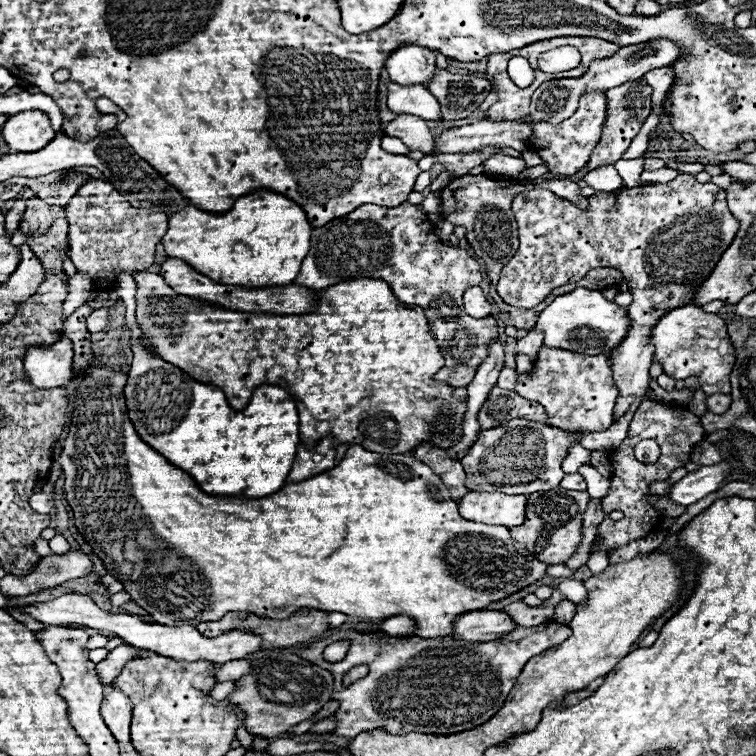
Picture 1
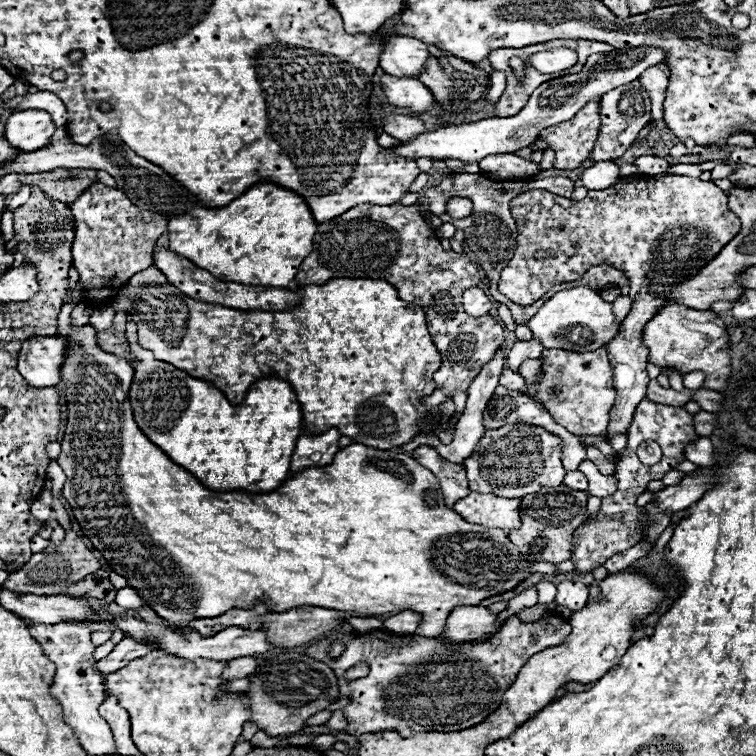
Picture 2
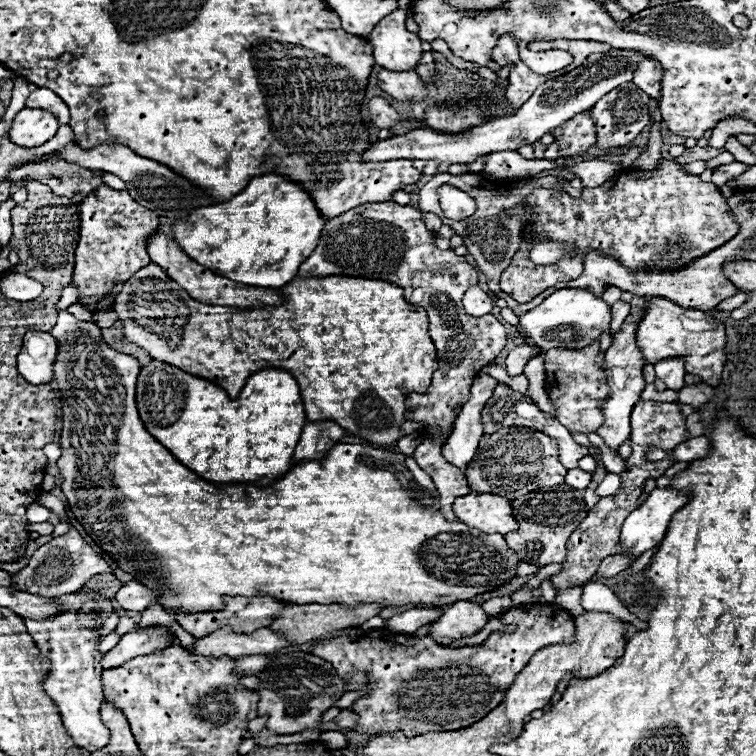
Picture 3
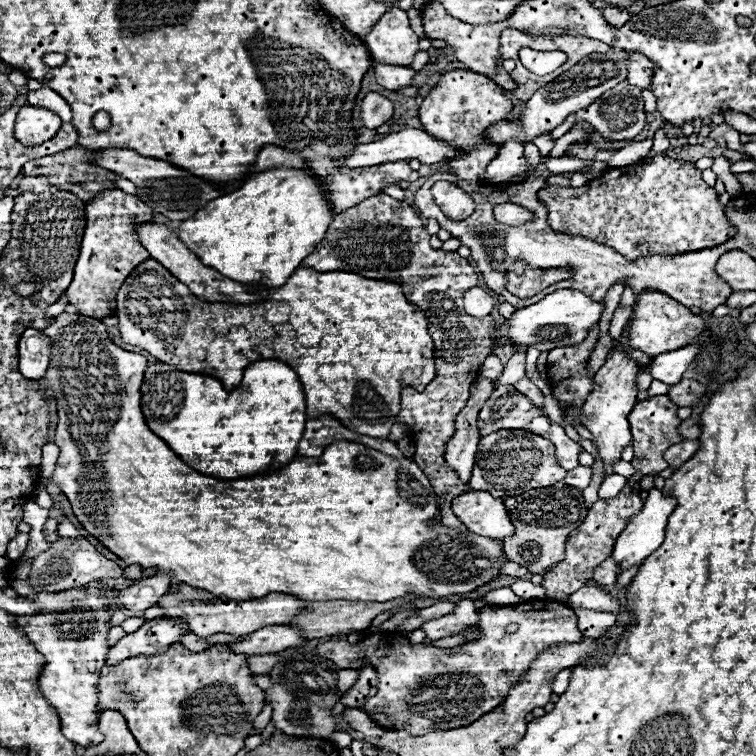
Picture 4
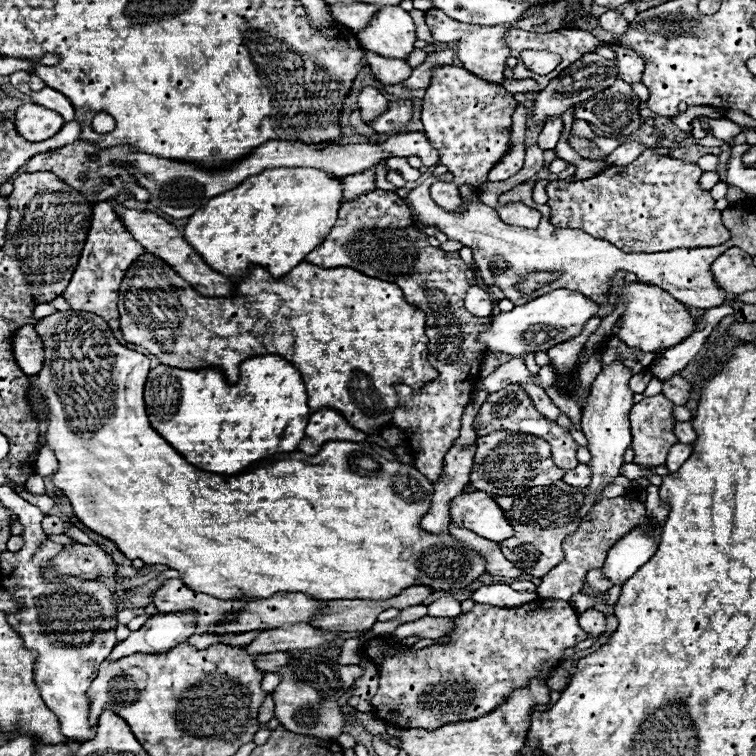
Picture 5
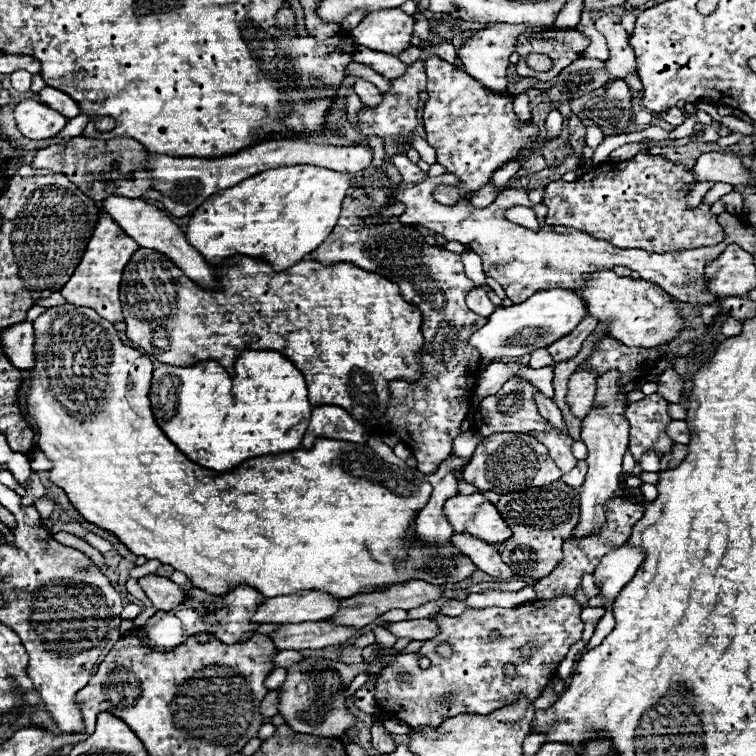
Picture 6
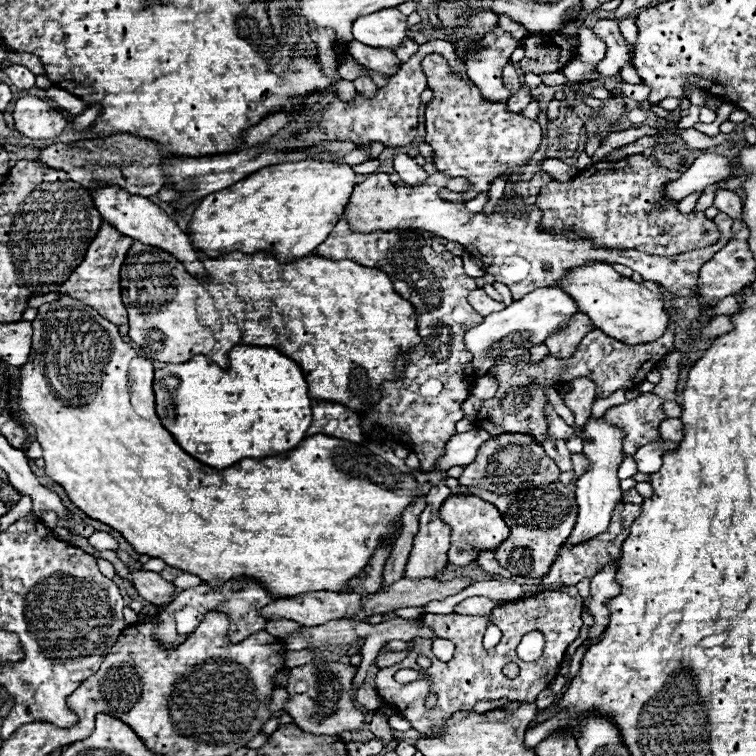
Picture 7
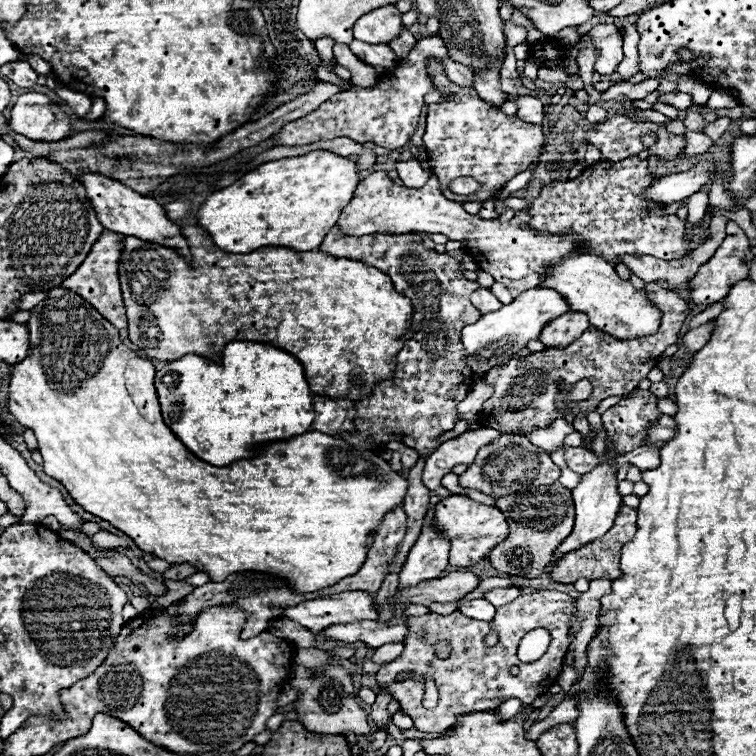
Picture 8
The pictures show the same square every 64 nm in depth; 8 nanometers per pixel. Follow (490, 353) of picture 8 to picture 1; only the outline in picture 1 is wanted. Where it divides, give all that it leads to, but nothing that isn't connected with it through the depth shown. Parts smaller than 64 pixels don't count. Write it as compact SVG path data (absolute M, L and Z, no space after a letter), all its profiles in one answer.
M576 288L568 294L556 296L552 304L538 314L534 328L544 332L544 346L564 348L570 352L594 356L606 352L606 348L610 352L610 348L616 348L618 342L622 342L622 336L626 336L628 328L628 314L626 310L618 308L614 302L606 300L602 292Z

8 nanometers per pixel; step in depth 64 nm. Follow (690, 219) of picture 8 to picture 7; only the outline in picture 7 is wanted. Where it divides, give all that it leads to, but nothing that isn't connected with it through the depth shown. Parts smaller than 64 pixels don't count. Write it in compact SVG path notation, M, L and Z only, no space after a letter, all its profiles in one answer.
M724 181L707 186L705 191L703 191L700 198L698 199L693 213L696 214L699 212L704 212L707 208L709 208L712 205L716 191L719 189L727 190L728 186Z

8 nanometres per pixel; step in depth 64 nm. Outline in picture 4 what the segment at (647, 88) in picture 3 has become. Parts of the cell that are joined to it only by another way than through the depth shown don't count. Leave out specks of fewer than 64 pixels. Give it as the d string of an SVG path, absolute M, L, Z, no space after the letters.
M634 52L630 54L628 76L626 76L628 84L634 84L638 88L650 88L652 72L654 72L654 64L650 60L646 60L642 54L634 54Z

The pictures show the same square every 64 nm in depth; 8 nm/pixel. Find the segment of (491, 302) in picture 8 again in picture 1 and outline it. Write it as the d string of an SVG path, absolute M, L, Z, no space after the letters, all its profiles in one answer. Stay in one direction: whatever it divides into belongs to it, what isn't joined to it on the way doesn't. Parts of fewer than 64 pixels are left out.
M472 286L464 292L464 310L474 318L486 318L492 312L492 304L486 300L480 286Z

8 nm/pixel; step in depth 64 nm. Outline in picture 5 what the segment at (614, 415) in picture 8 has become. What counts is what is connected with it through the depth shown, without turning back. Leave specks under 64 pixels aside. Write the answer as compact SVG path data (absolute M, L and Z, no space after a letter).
M656 394L652 398L644 398L642 402L634 404L630 410L630 426L632 434L632 450L634 450L634 464L640 464L644 468L660 466L666 462L668 450L678 442L672 434L672 428L676 424L676 418L672 416L672 402L666 400L662 394Z

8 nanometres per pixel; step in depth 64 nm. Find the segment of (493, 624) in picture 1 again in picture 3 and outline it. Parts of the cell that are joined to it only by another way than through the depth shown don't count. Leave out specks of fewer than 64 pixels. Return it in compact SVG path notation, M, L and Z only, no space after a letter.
M458 600L446 612L430 624L430 638L436 642L442 640L456 640L464 636L472 636L480 632L488 622L488 614L474 602Z

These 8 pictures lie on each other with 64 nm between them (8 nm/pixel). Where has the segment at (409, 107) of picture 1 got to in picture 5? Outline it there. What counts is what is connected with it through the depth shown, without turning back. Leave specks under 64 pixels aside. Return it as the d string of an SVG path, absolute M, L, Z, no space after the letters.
M364 50L364 60L382 84L398 84L398 80L404 80L410 74L410 66L398 58L384 58L370 50Z

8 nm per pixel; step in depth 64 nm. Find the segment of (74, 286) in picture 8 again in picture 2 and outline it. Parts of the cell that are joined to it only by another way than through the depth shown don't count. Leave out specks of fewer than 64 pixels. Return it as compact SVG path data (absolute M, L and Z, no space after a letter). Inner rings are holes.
M100 182L94 184L94 188L88 188L70 206L70 210L74 212L76 224L76 238L72 244L74 268L84 284L86 302L92 308L110 304L130 276L152 266L154 244L164 234L168 222L156 212L146 212L130 204L130 198L122 190L104 186ZM102 288L110 288L112 292L100 292Z

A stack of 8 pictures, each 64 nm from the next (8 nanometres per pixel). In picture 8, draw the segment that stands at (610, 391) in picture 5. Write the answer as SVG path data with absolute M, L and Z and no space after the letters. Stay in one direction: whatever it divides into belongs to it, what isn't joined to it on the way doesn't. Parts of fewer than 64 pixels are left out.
M602 464L598 468L594 468L594 472L588 472L586 476L582 476L580 484L572 490L572 498L574 498L574 506L576 506L576 522L574 522L574 530L572 534L554 550L554 560L552 564L556 564L564 554L572 552L572 550L578 550L598 538L602 538L614 524L616 520L616 514L618 514L618 508L622 506L622 498L616 490L616 468L614 466L608 466L608 464Z

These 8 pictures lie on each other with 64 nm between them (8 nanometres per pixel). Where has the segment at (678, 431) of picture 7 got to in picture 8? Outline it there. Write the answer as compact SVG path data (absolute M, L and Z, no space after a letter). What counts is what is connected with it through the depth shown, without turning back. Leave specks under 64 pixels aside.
M662 414L658 418L658 424L654 422L652 426L646 428L646 446L662 442L662 440L670 440L670 436L674 436L674 420L670 420L668 414Z

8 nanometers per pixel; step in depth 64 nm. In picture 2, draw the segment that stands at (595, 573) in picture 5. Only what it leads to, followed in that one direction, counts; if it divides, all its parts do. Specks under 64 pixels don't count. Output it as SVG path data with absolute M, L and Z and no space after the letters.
M650 542L650 544L636 544L636 546L628 548L628 550L625 550L624 552L614 554L614 556L610 557L604 563L604 567L608 573L626 569L629 566L632 566L636 560L640 560L652 546L654 546L652 542Z

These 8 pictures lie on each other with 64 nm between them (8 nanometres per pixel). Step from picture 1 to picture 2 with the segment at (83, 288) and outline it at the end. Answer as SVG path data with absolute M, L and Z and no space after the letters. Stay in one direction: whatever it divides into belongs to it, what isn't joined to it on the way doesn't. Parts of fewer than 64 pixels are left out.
M78 294L74 302L62 306L62 312L58 314L58 336L68 340L64 364L60 366L60 384L56 386L68 404L68 420L66 420L66 432L62 440L62 454L58 458L60 468L66 472L66 484L62 488L64 498L72 506L72 512L76 516L76 522L82 526L84 534L90 538L96 550L102 552L102 556L108 560L114 572L128 578L128 584L134 586L144 602L152 606L158 616L180 624L184 620L192 620L194 616L220 616L222 612L254 604L254 600L266 600L274 612L282 612L286 608L298 608L298 604L318 604L322 608L338 608L342 612L354 612L358 616L372 616L372 614L384 614L384 612L396 612L396 610L416 610L422 612L422 624L418 626L418 636L430 636L436 638L442 634L442 628L446 624L446 616L452 612L458 604L478 604L484 598L490 598L494 594L502 594L506 590L512 590L518 586L524 578L530 576L528 566L530 562L510 544L508 534L502 530L490 530L482 528L478 524L466 524L454 510L448 510L444 506L438 480L436 476L422 468L412 456L394 452L394 450L374 450L364 444L350 444L346 448L340 448L334 456L334 460L324 468L304 468L302 472L296 472L288 480L284 480L276 490L264 492L264 494L244 494L244 492L218 492L202 486L202 482L182 466L174 464L158 446L150 444L146 440L144 432L138 428L132 406L130 406L130 384L134 378L134 362L120 358L116 354L104 352L96 342L96 330L86 326L74 326L70 312L72 306L82 302L82 296Z

